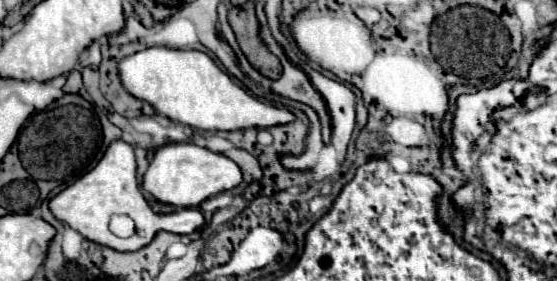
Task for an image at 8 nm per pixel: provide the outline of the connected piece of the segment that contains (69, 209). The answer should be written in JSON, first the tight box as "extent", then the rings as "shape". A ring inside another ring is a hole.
{"extent":[50,139,204,251],"shape":[[[122,139],[114,141],[104,157],[98,161],[98,165],[80,177],[76,183],[60,191],[52,201],[50,201],[50,211],[54,217],[72,229],[76,229],[84,239],[112,247],[116,251],[136,251],[148,245],[158,231],[170,231],[170,233],[180,233],[180,235],[190,235],[196,229],[204,225],[204,217],[198,209],[178,209],[174,213],[154,213],[148,201],[144,199],[138,179],[136,179],[136,159],[134,159],[134,147],[124,143]],[[114,213],[124,213],[130,215],[136,221],[136,237],[120,239],[108,231],[108,219]]]}

